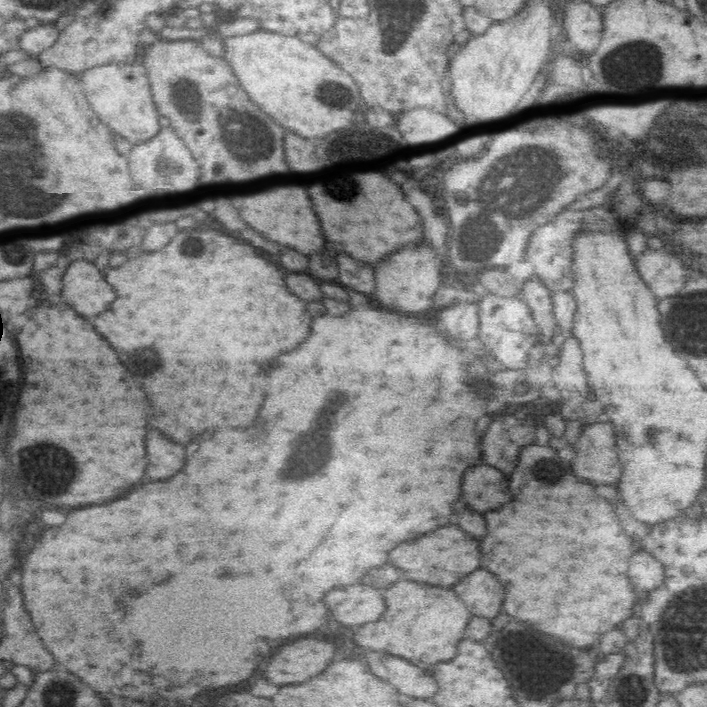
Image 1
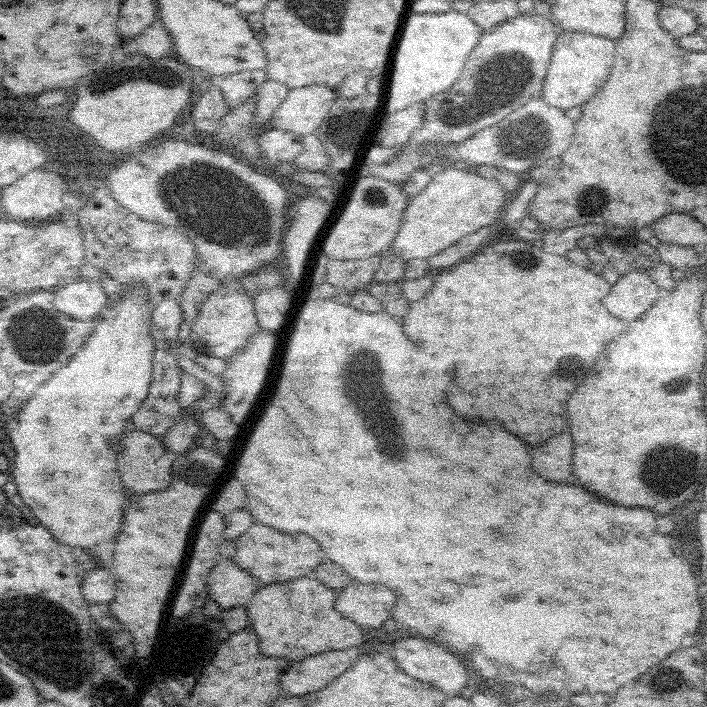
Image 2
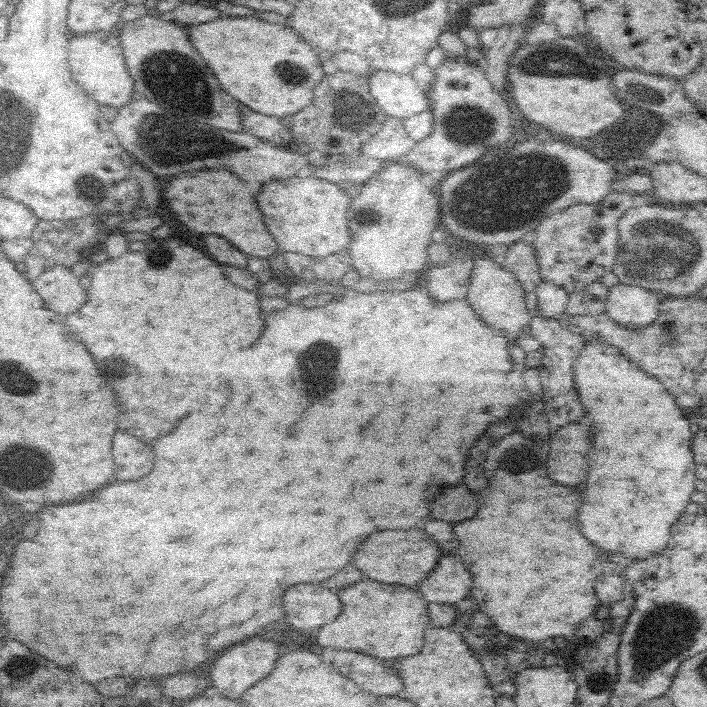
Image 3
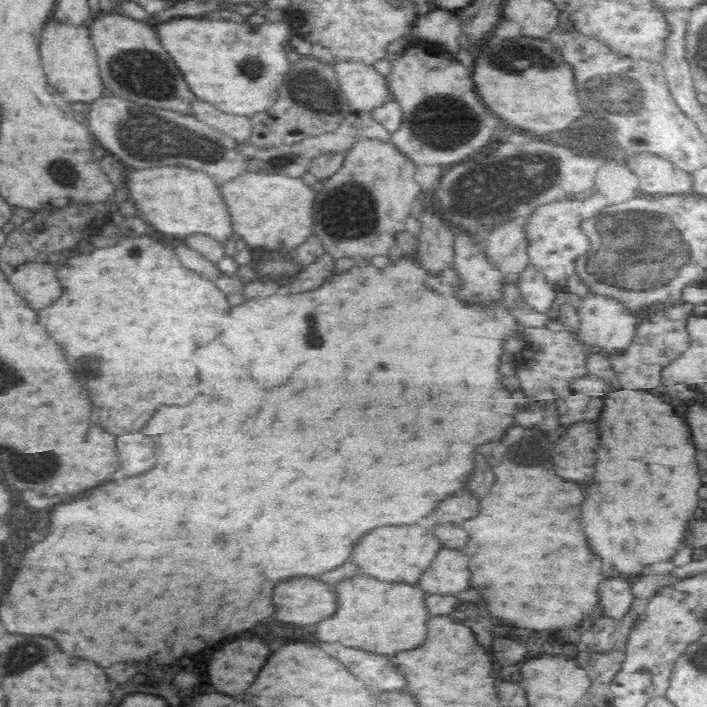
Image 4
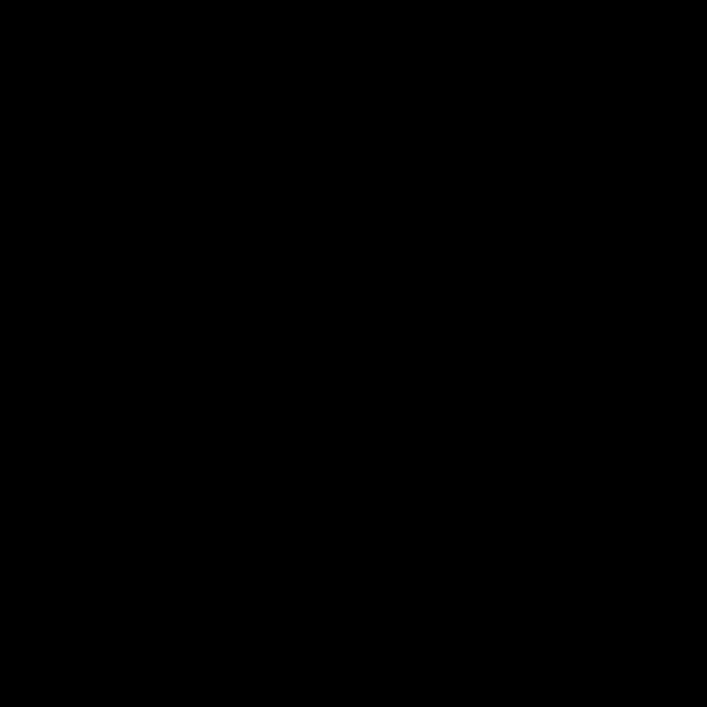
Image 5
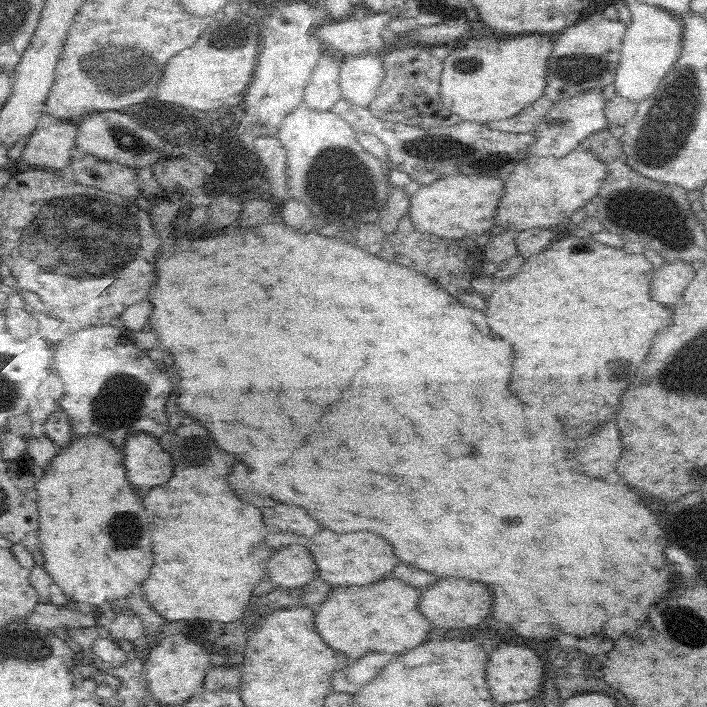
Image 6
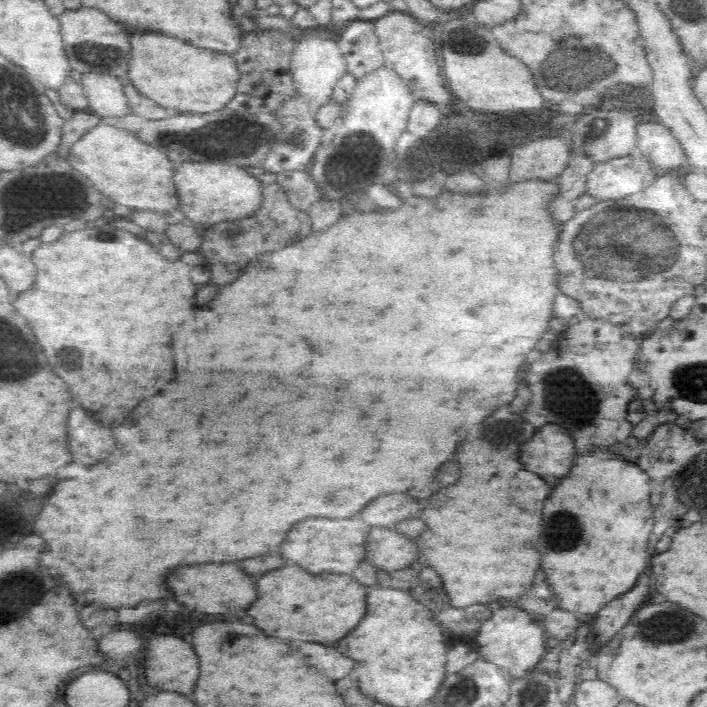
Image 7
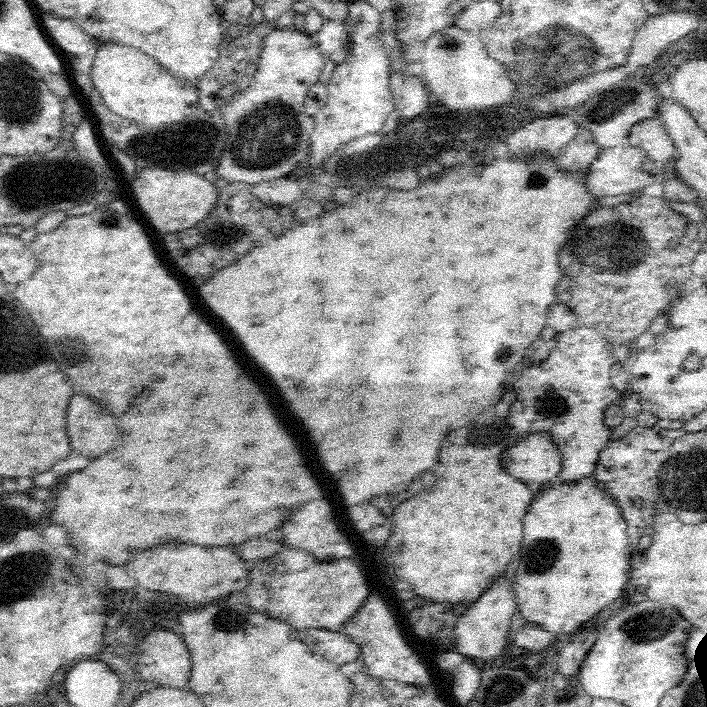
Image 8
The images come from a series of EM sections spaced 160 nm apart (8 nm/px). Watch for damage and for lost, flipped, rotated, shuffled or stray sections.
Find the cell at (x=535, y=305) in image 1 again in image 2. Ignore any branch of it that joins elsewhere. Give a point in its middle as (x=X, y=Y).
(x=195, y=290)

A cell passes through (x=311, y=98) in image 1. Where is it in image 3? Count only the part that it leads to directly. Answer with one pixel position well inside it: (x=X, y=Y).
(x=266, y=67)

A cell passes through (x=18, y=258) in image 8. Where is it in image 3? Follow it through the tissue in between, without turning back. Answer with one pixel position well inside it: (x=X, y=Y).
(x=62, y=291)

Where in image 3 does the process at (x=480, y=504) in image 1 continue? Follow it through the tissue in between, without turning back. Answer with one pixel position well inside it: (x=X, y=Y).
(x=457, y=504)

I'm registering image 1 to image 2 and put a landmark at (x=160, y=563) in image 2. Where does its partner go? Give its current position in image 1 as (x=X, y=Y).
(x=572, y=551)

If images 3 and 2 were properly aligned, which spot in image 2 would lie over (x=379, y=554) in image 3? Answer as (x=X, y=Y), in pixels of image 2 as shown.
(x=311, y=548)

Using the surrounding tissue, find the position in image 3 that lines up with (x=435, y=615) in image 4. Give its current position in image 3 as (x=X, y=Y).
(x=420, y=616)

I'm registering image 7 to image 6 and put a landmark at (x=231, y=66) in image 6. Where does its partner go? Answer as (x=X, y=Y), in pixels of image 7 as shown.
(x=483, y=75)

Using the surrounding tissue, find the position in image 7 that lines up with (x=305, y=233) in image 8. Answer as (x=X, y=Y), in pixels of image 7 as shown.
(x=320, y=224)

